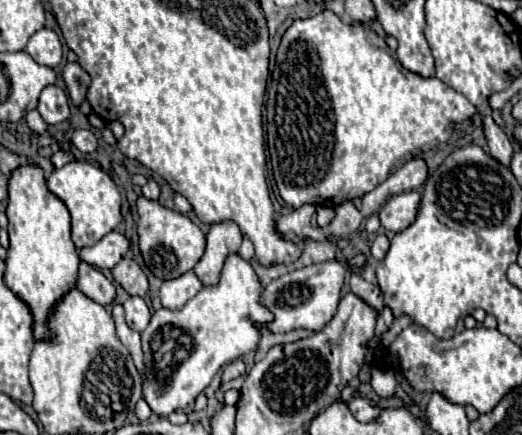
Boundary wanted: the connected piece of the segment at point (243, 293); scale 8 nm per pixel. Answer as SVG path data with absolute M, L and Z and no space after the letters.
M230 253L224 261L220 281L216 285L206 285L192 297L182 309L158 309L150 325L142 331L142 349L144 349L144 365L146 375L150 377L144 383L144 399L150 409L158 415L168 415L176 409L184 409L186 405L194 403L194 399L210 385L212 377L218 369L234 359L240 359L244 353L250 353L258 347L258 341L264 333L264 325L272 321L272 311L262 303L264 287L260 277L252 269L250 261L242 259L238 253Z

